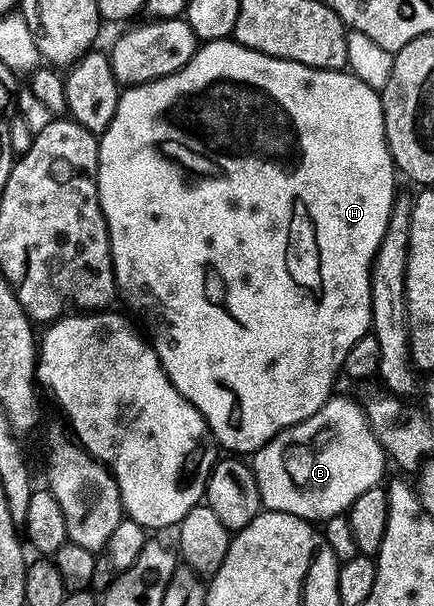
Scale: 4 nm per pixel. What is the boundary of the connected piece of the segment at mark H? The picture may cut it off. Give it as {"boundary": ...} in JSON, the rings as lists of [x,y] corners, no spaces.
{"boundary":[[[221,38],[215,42],[201,43],[198,51],[192,56],[192,60],[188,60],[188,64],[184,64],[184,68],[163,78],[157,78],[155,82],[127,86],[119,93],[116,116],[112,116],[112,124],[108,124],[108,128],[100,136],[98,143],[98,195],[106,217],[106,227],[110,233],[110,255],[114,265],[114,281],[121,297],[123,294],[127,304],[142,317],[142,322],[146,325],[145,333],[148,335],[148,341],[154,347],[156,356],[166,370],[170,382],[206,417],[209,433],[218,434],[219,440],[230,449],[227,451],[238,456],[246,456],[253,451],[262,449],[282,430],[286,430],[306,418],[311,418],[324,405],[327,398],[331,397],[333,390],[330,389],[334,386],[334,377],[343,369],[346,354],[362,337],[368,334],[372,326],[370,320],[370,268],[374,265],[374,257],[378,255],[382,237],[390,223],[390,216],[394,213],[396,205],[394,174],[396,175],[396,167],[386,141],[386,125],[382,115],[382,99],[379,91],[373,90],[371,86],[364,84],[364,80],[360,80],[346,70],[318,70],[315,66],[305,66],[287,58],[268,56],[264,52],[250,50],[230,38]]]}

